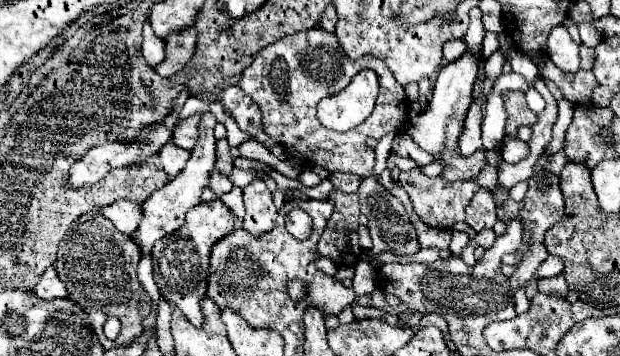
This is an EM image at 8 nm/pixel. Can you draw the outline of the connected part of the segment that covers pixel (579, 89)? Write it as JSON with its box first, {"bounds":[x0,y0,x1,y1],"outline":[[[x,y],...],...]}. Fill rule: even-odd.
{"bounds":[538,59,596,105],"outline":[[[550,59],[540,61],[538,71],[540,71],[540,77],[550,79],[570,103],[574,103],[574,105],[590,103],[592,89],[596,87],[596,77],[592,71],[580,69],[576,73],[564,73]]]}

